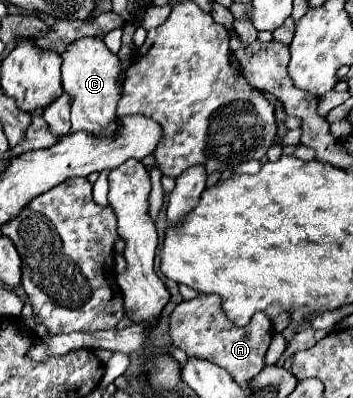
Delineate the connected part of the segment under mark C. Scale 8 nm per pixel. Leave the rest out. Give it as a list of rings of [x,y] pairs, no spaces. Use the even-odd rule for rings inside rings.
[[[81,38],[61,54],[63,90],[71,94],[71,132],[89,132],[93,136],[115,136],[119,130],[117,104],[121,100],[121,62],[107,50],[101,38]]]

